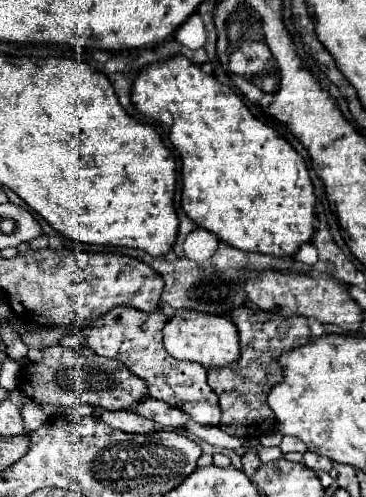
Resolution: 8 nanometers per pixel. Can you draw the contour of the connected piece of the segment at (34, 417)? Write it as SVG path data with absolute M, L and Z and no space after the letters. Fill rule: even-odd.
M30 401L27 405L21 408L21 416L23 418L23 423L25 423L25 429L27 433L35 431L37 427L41 427L47 419L47 415L41 411L41 407L37 405L34 401Z

